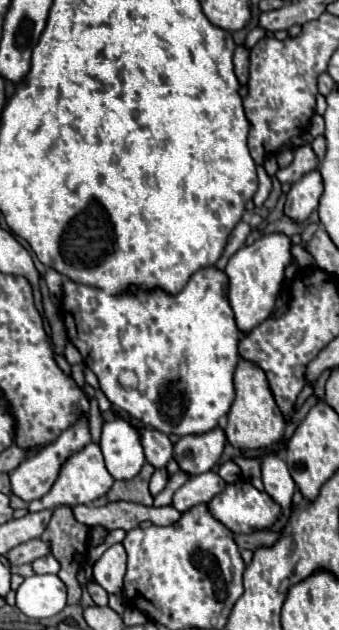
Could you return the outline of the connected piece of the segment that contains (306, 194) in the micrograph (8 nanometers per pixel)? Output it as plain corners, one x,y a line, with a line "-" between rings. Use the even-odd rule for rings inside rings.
316,168
292,184
290,192
286,194
284,212
292,220
302,222
312,214
312,210
318,208
320,198
322,198
322,174

